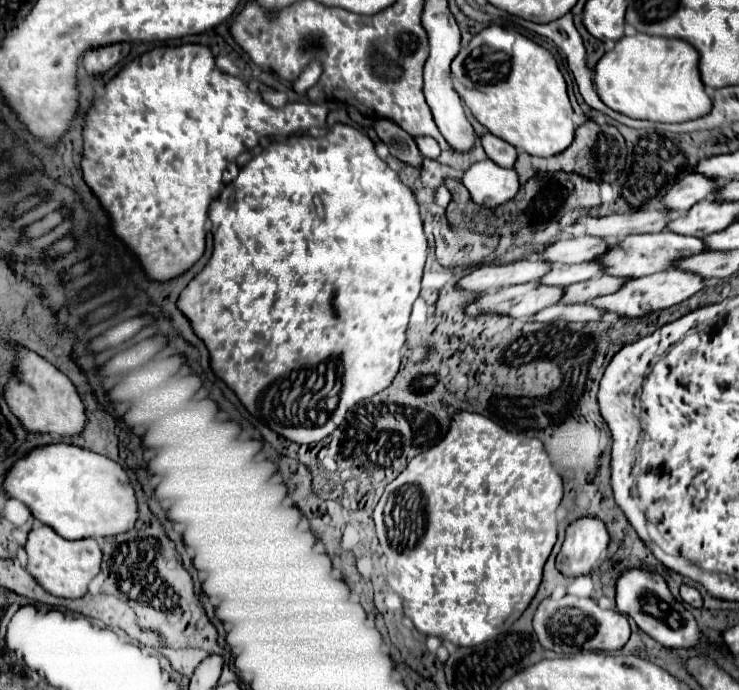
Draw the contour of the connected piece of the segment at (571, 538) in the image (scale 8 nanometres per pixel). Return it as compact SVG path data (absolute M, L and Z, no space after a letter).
M583 516L573 520L565 530L565 542L557 556L557 568L569 576L587 574L583 568L593 568L597 556L601 556L609 546L607 528L603 528L603 520L595 520L595 516Z

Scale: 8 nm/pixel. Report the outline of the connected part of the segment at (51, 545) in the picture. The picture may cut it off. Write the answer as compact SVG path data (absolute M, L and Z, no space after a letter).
M35 526L29 532L25 552L27 552L27 572L35 578L35 582L43 590L61 598L85 596L89 580L99 574L101 566L101 550L95 538L65 540L59 534L55 534L49 526Z

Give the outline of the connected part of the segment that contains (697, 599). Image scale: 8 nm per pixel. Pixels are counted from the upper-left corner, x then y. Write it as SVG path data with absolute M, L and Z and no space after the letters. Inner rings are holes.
M681 586L681 600L687 602L689 606L693 606L693 608L701 608L703 606L701 594L693 586Z

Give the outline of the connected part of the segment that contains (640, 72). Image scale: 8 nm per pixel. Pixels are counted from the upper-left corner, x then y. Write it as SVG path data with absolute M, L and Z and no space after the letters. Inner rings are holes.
M635 34L621 38L595 66L595 90L615 112L653 122L687 122L705 116L711 100L699 76L699 52L677 38Z

